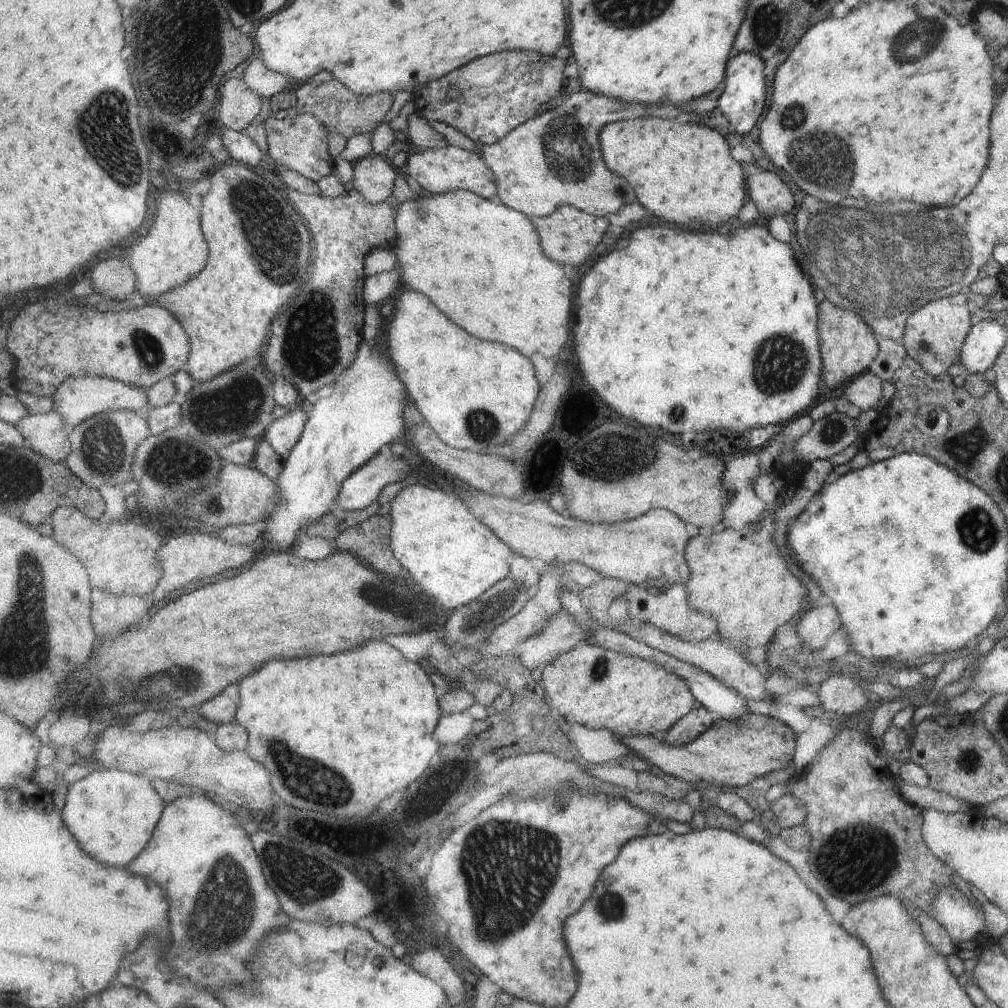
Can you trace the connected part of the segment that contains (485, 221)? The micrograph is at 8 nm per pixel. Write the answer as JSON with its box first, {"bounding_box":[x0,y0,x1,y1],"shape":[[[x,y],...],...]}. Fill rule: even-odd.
{"bounding_box":[393,189,573,360],"shape":[[[459,189],[431,193],[430,196],[420,196],[404,203],[396,218],[397,240],[393,250],[401,276],[412,289],[431,296],[439,310],[451,316],[451,320],[455,320],[461,328],[467,328],[473,336],[507,344],[523,352],[527,358],[533,354],[535,338],[535,352],[551,360],[565,348],[571,336],[573,282],[567,278],[561,264],[539,250],[541,240],[530,217],[495,202],[498,200]]]}

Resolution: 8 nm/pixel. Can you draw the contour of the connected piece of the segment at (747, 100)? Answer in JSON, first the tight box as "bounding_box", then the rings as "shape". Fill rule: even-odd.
{"bounding_box":[714,53,765,134],"shape":[[[739,53],[727,59],[726,74],[722,80],[723,90],[716,100],[714,111],[724,118],[726,124],[731,124],[738,134],[745,134],[757,124],[763,102],[765,102],[764,61],[751,53]]]}

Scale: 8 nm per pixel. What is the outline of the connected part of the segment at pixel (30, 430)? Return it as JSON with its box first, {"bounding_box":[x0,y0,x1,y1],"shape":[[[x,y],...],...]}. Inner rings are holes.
{"bounding_box":[16,410,71,463],"shape":[[[55,410],[27,415],[16,427],[25,438],[27,448],[53,462],[63,463],[71,454],[69,430],[63,417]]]}

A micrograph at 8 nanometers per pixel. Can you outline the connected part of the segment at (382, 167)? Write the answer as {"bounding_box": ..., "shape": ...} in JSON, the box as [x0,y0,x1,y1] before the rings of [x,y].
{"bounding_box":[354,154,397,205],"shape":[[[371,154],[354,163],[354,189],[372,205],[378,205],[393,196],[397,172],[389,157]]]}

